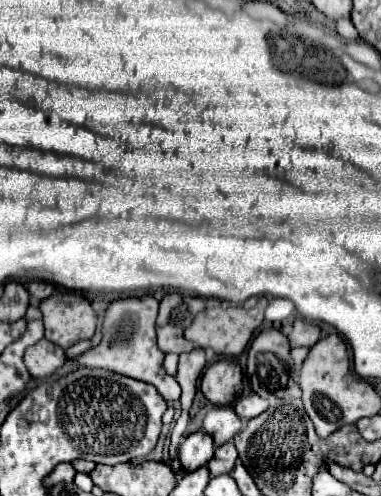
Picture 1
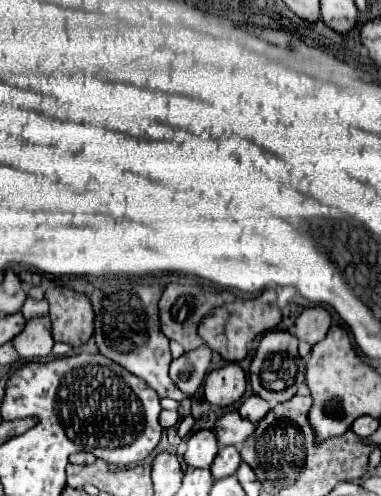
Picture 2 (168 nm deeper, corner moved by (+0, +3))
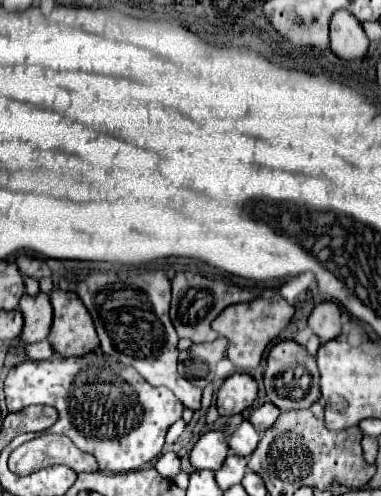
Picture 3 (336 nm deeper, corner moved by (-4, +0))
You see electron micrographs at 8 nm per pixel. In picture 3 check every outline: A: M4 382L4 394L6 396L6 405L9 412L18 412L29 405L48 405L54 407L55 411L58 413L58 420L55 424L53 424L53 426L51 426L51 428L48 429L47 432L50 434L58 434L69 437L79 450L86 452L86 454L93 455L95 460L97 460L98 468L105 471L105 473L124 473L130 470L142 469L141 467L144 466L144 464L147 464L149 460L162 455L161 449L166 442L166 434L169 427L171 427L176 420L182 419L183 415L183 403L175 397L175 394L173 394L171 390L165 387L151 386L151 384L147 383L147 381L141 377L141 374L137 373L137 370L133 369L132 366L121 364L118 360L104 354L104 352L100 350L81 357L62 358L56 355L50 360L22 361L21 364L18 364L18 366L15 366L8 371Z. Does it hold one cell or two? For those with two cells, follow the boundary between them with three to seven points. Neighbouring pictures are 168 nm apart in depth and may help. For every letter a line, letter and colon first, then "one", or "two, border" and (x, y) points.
A: one

